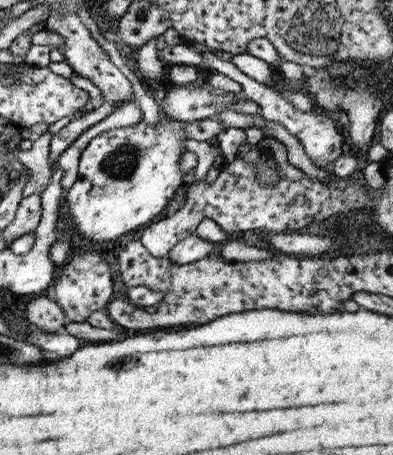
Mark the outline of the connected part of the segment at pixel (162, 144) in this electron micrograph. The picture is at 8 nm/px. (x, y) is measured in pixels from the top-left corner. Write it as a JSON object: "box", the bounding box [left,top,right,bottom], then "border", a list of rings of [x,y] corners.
{"box":[62,114,189,243],"border":[[[159,114],[154,126],[140,119],[134,125],[103,131],[89,140],[79,156],[77,177],[63,194],[62,205],[67,207],[67,221],[73,225],[71,231],[92,243],[106,243],[149,223],[167,205],[177,187],[189,179],[179,170],[179,156],[186,151],[182,143],[186,139],[185,126],[184,121]]]}

